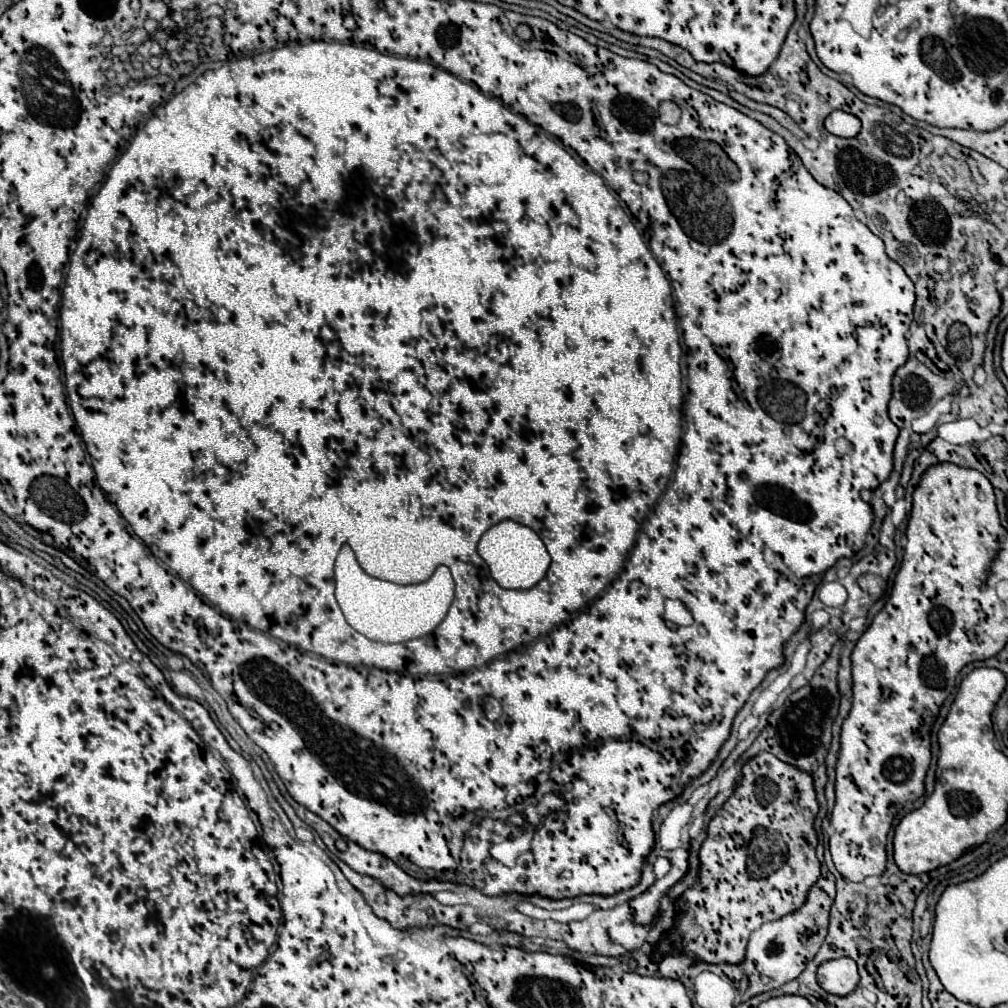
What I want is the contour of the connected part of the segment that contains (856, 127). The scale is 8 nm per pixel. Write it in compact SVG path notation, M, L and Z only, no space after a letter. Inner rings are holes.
M830 113L824 125L830 133L838 137L856 137L860 131L860 121L854 121L850 113Z

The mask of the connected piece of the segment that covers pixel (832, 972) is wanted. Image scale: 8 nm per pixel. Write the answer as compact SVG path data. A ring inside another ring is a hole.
M848 957L830 959L818 967L816 979L824 991L834 995L848 995L858 987L858 965L854 959Z

